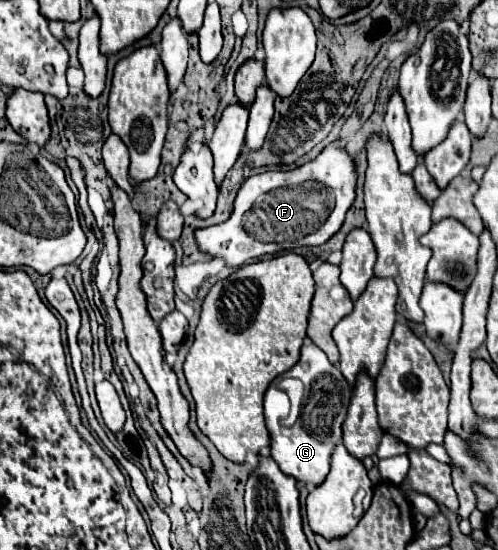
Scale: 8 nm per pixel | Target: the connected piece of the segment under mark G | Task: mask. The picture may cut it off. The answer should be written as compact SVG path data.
M306 337L300 361L288 373L279 375L268 387L264 397L264 415L270 431L272 459L278 463L282 473L304 485L318 487L324 483L326 475L330 473L332 451L342 443L342 423L346 419L350 397L350 385L340 369L330 365L328 357Z

